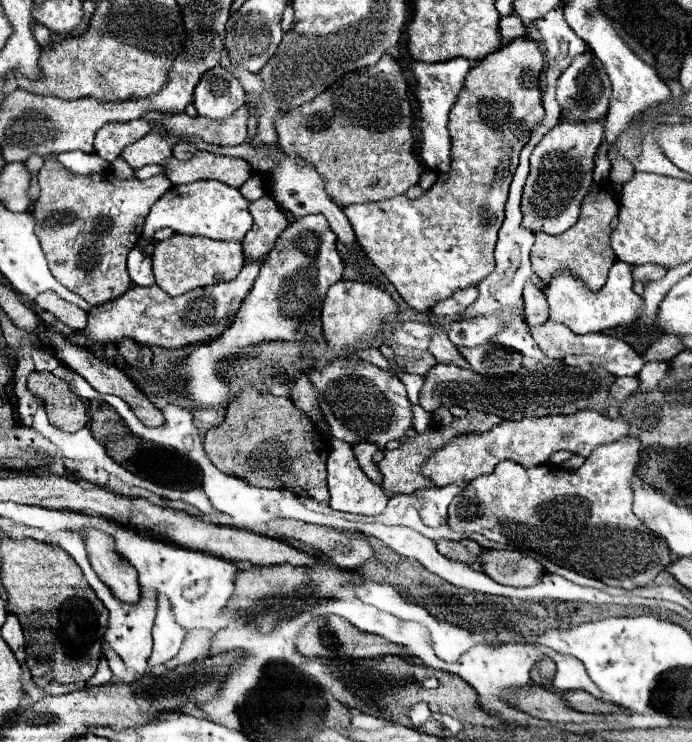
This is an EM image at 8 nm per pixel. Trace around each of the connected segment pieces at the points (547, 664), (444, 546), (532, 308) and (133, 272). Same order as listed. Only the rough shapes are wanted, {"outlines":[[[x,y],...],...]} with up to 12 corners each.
{"outlines":[[[541,656],[530,672],[531,680],[545,688],[553,682],[555,662]],[[439,540],[437,550],[469,566],[483,548],[475,540]],[[525,284],[525,318],[529,326],[549,320],[545,292]],[[141,248],[129,252],[133,284],[155,284],[151,256]]]}

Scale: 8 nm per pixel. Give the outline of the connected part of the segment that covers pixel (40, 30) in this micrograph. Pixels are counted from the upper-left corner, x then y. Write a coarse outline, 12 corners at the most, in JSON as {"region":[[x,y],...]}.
{"region":[[33,24],[33,36],[39,46],[49,50],[51,32],[41,24]]}

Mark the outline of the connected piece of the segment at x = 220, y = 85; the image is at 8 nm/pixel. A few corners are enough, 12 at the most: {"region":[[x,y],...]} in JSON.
{"region":[[215,66],[197,84],[199,116],[223,120],[245,104],[245,90]]}

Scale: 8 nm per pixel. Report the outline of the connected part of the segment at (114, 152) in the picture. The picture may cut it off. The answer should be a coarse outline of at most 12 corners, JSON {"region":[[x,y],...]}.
{"region":[[139,118],[105,124],[95,138],[95,154],[105,162],[119,158],[155,122]]}

